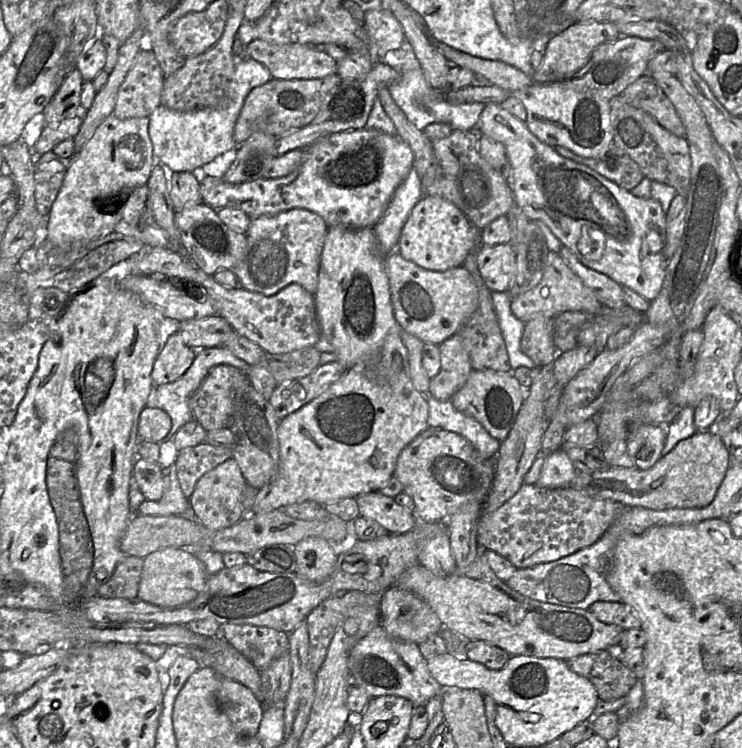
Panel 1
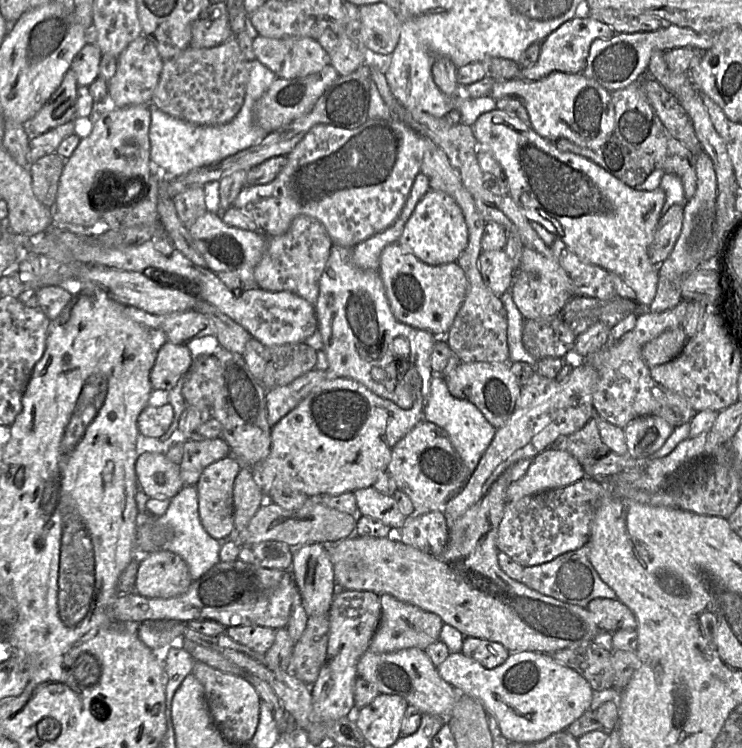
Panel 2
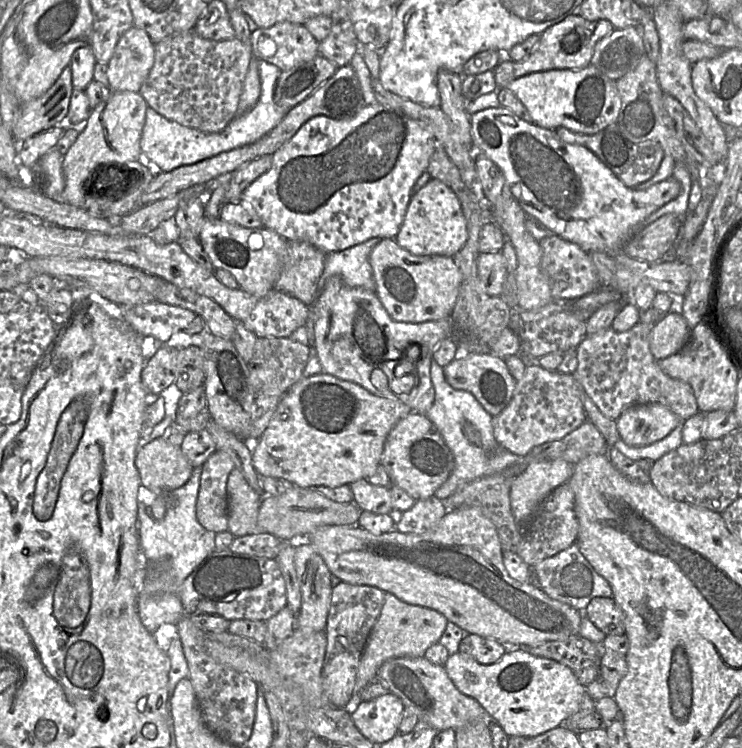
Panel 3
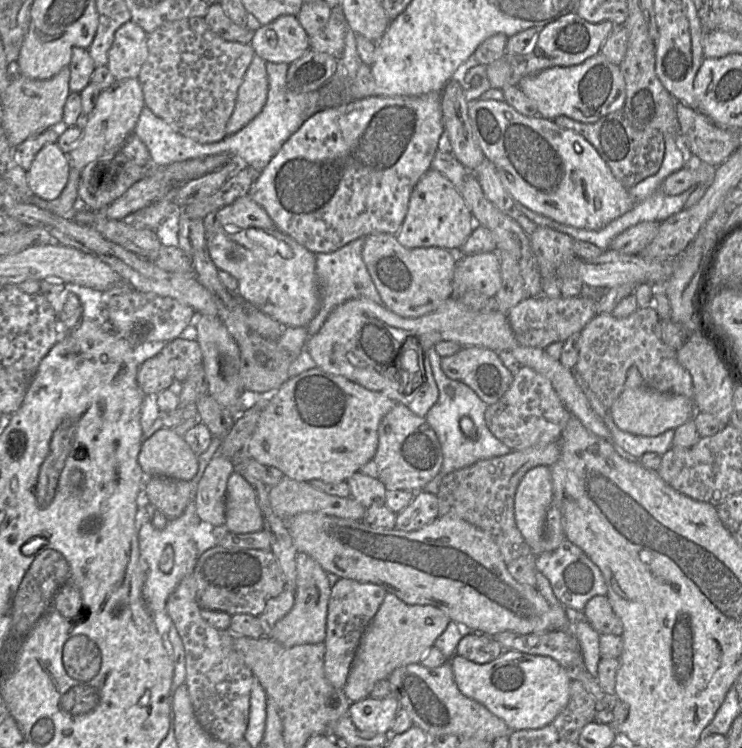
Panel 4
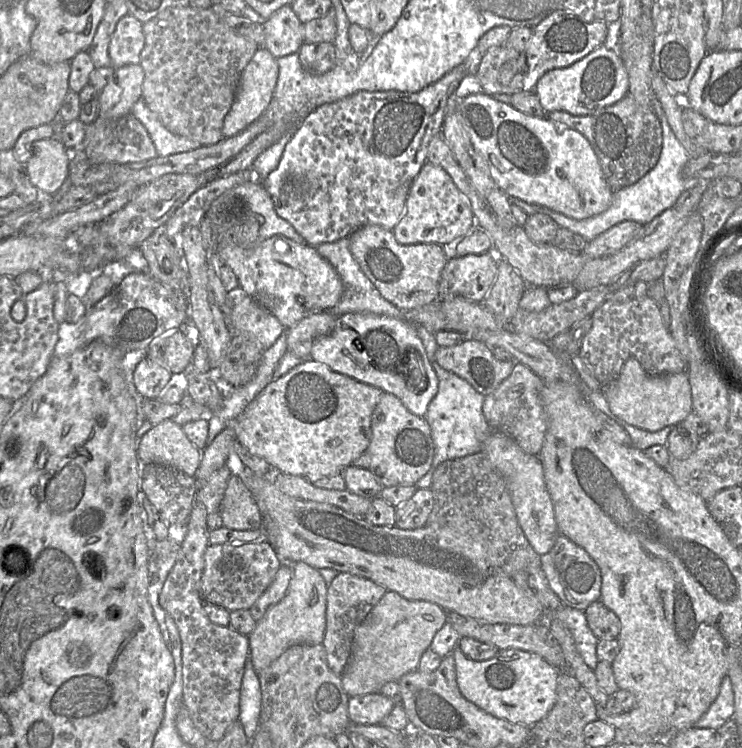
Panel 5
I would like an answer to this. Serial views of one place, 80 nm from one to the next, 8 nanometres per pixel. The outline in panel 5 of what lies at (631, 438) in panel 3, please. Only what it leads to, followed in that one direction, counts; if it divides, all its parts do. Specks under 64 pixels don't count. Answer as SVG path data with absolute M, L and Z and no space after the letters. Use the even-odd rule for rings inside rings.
M635 358L628 359L624 363L618 378L601 387L601 392L607 400L610 411L615 416L632 426L650 432L659 431L666 426L674 427L679 425L691 412L693 412L691 387L687 372L651 376L646 373L640 362Z

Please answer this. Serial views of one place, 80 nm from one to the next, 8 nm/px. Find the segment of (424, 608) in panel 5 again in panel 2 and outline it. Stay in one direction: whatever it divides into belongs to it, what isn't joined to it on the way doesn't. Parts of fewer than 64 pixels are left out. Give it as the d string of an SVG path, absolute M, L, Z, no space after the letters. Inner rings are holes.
M387 593L380 595L380 600L382 609L380 624L370 642L370 651L379 654L408 648L419 648L424 651L429 645L439 640L444 623L438 615L402 602Z

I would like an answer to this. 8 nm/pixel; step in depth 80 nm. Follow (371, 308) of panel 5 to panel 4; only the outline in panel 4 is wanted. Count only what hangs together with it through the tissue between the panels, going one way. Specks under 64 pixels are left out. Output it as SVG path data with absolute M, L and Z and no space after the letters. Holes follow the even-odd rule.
M361 237L333 252L315 254L320 302L317 313L306 326L309 337L314 336L319 331L330 313L337 306L348 300L367 298L377 304L383 304L363 261L362 251L364 244L365 237Z

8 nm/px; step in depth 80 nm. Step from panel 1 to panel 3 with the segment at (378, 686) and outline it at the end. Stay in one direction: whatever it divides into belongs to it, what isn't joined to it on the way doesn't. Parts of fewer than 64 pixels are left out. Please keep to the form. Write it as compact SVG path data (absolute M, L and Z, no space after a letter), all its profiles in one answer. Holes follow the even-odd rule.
M424 657L392 658L384 662L377 677L388 687L389 692L398 696L406 709L410 709L423 721L438 732L445 729L457 729L471 722L491 724L493 719L473 698L462 694L448 677L444 666L434 665Z

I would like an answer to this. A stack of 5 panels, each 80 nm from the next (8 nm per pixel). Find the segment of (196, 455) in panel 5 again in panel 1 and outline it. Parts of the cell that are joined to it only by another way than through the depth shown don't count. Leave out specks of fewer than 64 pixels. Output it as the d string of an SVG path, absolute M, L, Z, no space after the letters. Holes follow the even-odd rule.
M137 457L132 468L132 481L146 500L157 501L164 492L162 467Z

